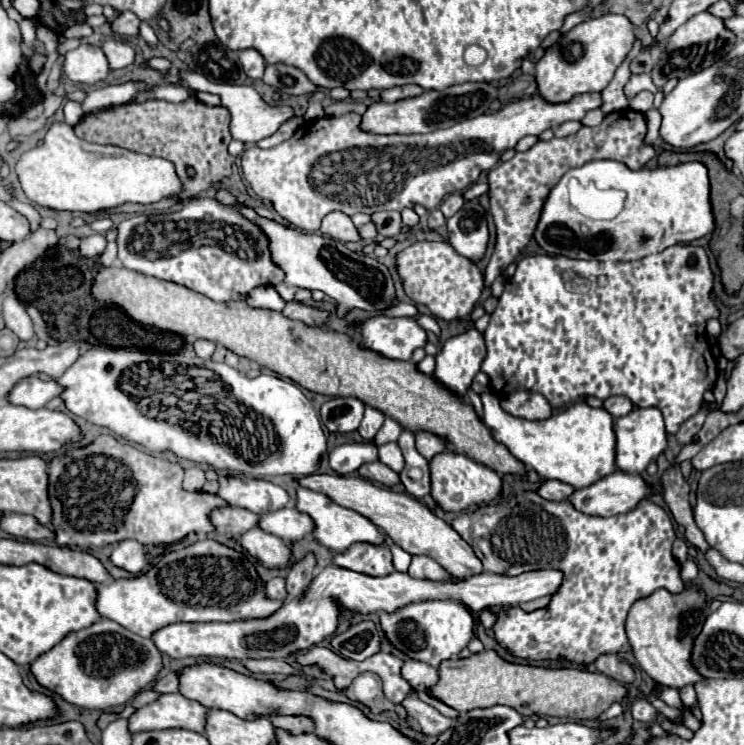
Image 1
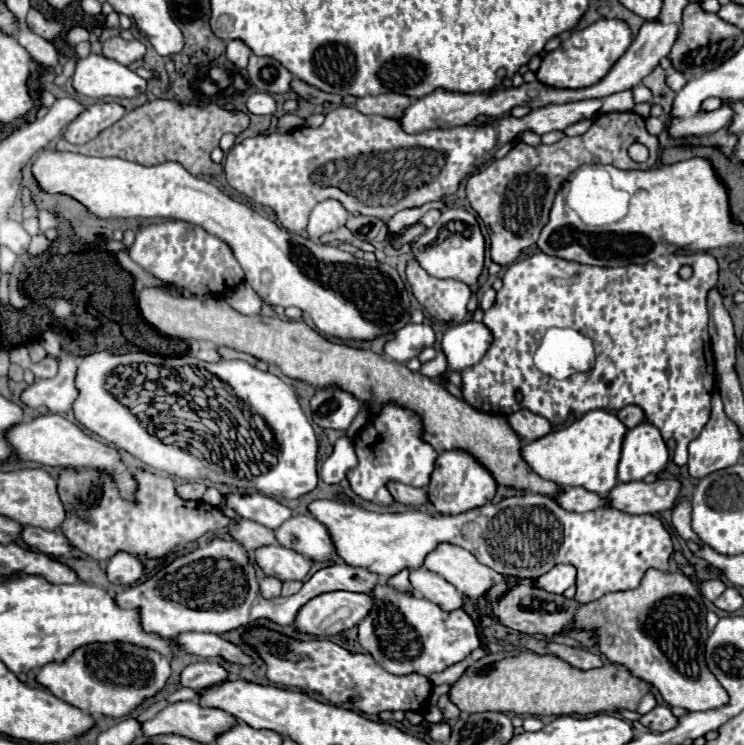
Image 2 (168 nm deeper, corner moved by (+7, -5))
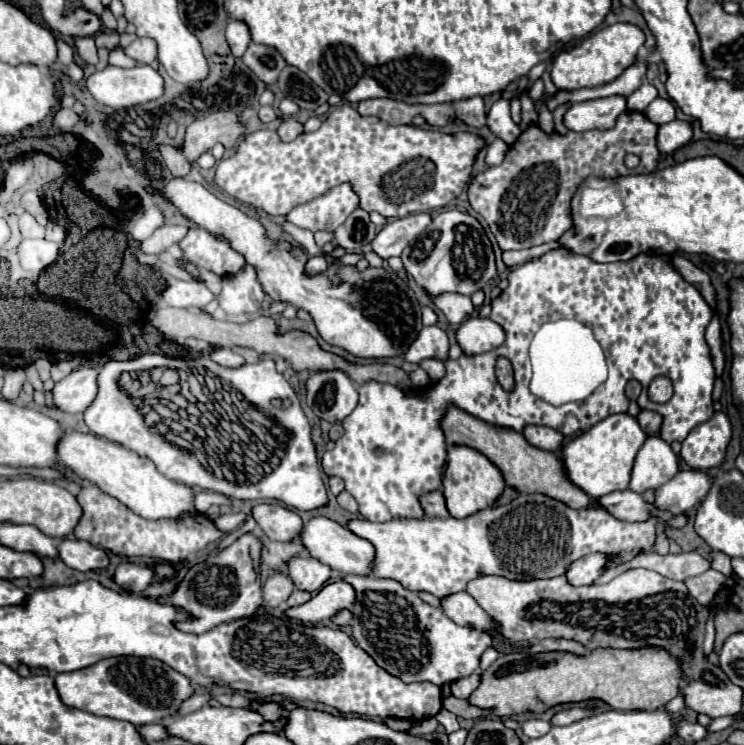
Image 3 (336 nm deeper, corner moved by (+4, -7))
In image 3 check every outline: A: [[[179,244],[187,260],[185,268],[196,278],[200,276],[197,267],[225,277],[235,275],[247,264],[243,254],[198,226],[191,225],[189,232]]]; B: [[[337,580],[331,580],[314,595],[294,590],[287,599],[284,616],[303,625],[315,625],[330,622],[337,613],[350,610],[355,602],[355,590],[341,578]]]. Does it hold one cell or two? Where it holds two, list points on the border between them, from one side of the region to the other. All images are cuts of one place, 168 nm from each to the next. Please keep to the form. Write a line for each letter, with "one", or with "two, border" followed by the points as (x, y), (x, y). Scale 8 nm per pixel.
A: one
B: two, border (312, 595), (299, 605), (285, 608)

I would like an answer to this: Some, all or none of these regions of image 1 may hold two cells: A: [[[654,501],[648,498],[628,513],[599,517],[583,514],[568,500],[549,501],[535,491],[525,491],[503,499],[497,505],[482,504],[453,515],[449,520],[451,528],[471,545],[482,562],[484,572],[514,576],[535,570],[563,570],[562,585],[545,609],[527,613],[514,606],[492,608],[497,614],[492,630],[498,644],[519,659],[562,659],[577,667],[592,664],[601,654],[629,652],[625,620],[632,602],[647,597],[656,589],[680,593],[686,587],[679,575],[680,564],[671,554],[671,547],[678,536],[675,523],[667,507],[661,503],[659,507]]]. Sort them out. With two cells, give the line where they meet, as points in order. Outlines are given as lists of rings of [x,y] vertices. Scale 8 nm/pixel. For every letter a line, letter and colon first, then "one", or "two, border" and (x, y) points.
A: one

